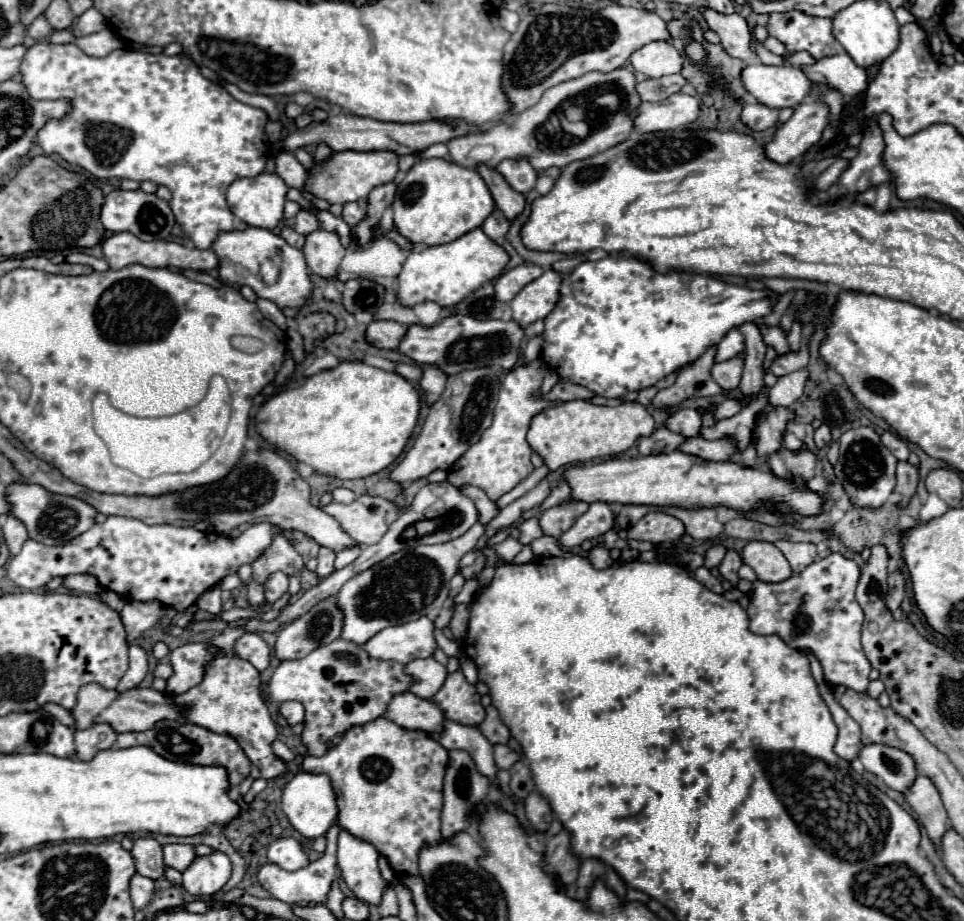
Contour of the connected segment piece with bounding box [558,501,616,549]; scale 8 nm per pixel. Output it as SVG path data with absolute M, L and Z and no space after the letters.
M602 501L592 503L590 509L558 541L562 547L572 549L572 547L580 545L584 539L594 539L594 537L610 531L614 525L614 517L616 517L616 513L612 511L612 507L608 503L602 503Z

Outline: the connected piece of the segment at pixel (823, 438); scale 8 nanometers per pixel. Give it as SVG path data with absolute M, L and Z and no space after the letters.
M820 425L814 433L814 441L816 441L816 447L822 449L826 447L830 441L832 441L832 435L830 435L830 427L828 425Z

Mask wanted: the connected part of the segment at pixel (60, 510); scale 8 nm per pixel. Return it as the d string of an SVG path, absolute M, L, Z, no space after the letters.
M16 481L16 483L8 485L6 501L10 505L10 513L26 525L30 539L44 543L44 545L68 543L70 539L82 535L96 523L94 521L96 511L86 501L74 499L74 497L64 497L64 495L54 495L54 493L46 491L44 487L38 487L38 485L26 483L26 481Z

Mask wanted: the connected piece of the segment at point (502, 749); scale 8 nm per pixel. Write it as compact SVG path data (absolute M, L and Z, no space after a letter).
M494 745L494 761L500 769L510 769L518 759L520 755L508 745Z

